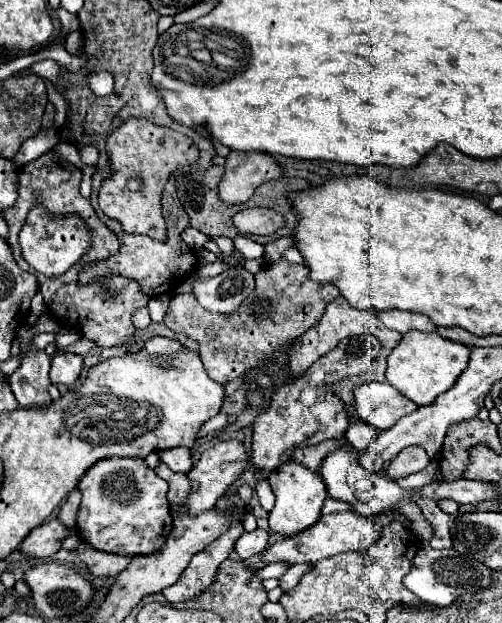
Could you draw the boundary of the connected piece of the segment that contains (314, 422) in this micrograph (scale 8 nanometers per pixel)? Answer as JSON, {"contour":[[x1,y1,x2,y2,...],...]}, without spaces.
{"contour":[[351,336,343,338,335,350,321,356,311,368,293,380,293,384,283,384,271,394,271,404,265,412,259,412,253,420,253,442,251,456,253,466,259,470,277,468,291,450,299,448,313,434,327,438,339,438,345,434,349,422,345,418,345,404,333,392,327,390,329,382,341,380,349,374,363,374,369,370,373,358,377,358,381,344,375,336]]}

